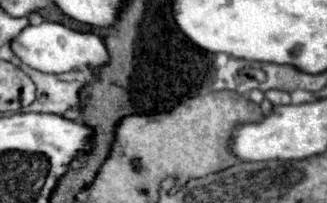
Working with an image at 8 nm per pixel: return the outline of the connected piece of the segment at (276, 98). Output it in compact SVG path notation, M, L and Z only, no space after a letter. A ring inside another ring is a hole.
M268 90L268 92L264 92L264 96L274 106L278 106L278 104L290 104L290 94L288 92L282 92L282 90Z

